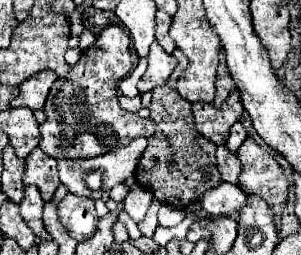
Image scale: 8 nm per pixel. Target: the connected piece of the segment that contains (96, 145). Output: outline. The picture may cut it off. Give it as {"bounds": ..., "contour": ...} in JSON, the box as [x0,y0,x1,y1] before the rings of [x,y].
{"bounds":[39,26,155,158],"contour":[[[107,26],[89,48],[91,58],[83,56],[71,66],[71,78],[59,78],[45,102],[47,120],[39,126],[39,148],[51,158],[95,158],[127,144],[137,136],[151,138],[155,124],[119,106],[119,82],[133,70],[129,36],[119,26]]]}

